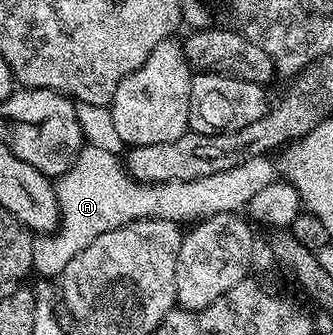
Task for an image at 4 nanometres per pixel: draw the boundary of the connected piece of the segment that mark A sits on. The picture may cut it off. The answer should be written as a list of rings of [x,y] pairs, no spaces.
[[[87,145],[75,159],[69,171],[56,182],[58,191],[58,212],[60,225],[57,231],[49,236],[38,236],[34,239],[34,251],[32,252],[33,273],[43,274],[46,278],[57,279],[62,269],[76,256],[76,252],[84,252],[96,236],[104,232],[112,232],[112,228],[120,228],[124,224],[132,224],[136,220],[144,220],[147,212],[159,212],[169,203],[171,194],[171,182],[138,182],[130,175],[125,161],[118,154],[108,152],[104,148],[96,148]]]

